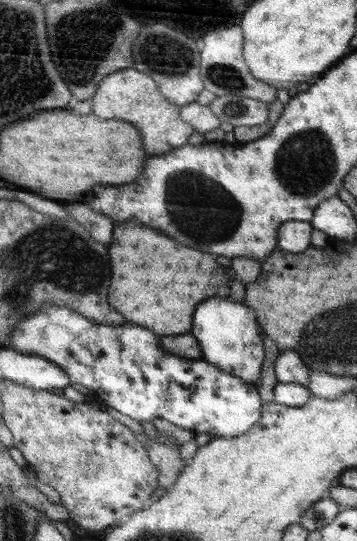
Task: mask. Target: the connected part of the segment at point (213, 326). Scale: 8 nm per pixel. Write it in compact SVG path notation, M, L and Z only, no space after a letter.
M210 297L201 302L201 309L197 309L193 317L190 332L200 342L203 350L201 359L257 386L263 365L263 339L259 331L260 323L255 321L255 314L243 302L235 302L231 298Z

